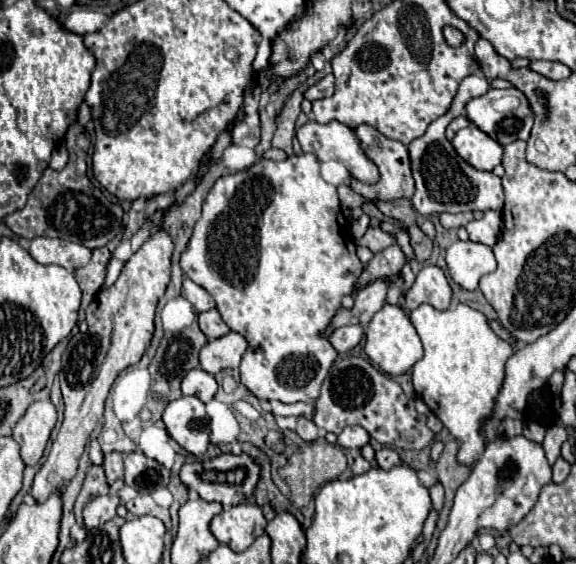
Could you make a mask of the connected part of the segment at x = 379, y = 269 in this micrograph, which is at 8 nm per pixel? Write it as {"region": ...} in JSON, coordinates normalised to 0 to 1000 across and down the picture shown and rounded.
{"region":[[[682,433],[668,443],[661,443],[661,447],[655,447],[634,468],[627,489],[616,500],[616,511],[627,514],[627,511],[634,511],[637,504],[644,504],[651,496],[668,496],[679,507],[696,489],[696,479],[700,479],[703,468],[707,468],[707,457],[703,457],[700,443],[689,433]]]}

